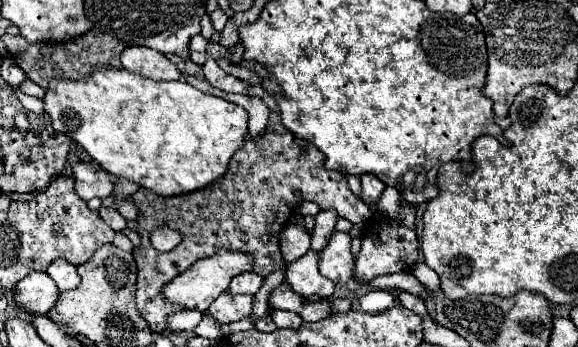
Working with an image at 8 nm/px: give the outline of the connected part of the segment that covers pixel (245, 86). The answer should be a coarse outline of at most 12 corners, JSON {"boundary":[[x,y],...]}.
{"boundary":[[190,53],[204,79],[228,93],[250,93],[254,87],[222,71],[206,53]]}

